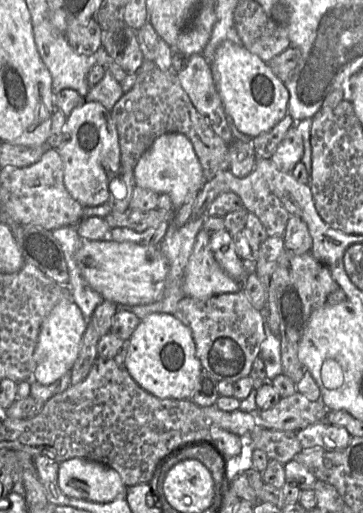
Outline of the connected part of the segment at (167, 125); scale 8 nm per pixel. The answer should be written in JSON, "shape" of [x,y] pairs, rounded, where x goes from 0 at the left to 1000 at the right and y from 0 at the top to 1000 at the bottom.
{"shape":[[[394,119],[377,140],[366,172],[342,181],[303,216],[317,238],[331,281],[333,314],[322,337],[309,335],[300,351],[295,398],[309,411],[344,413],[355,407],[369,365],[369,327],[424,273],[455,259],[499,259],[526,275],[556,324],[567,351],[601,335],[631,329],[628,281],[584,253],[567,232],[540,214],[501,172],[482,138],[444,138],[424,119]]]}

